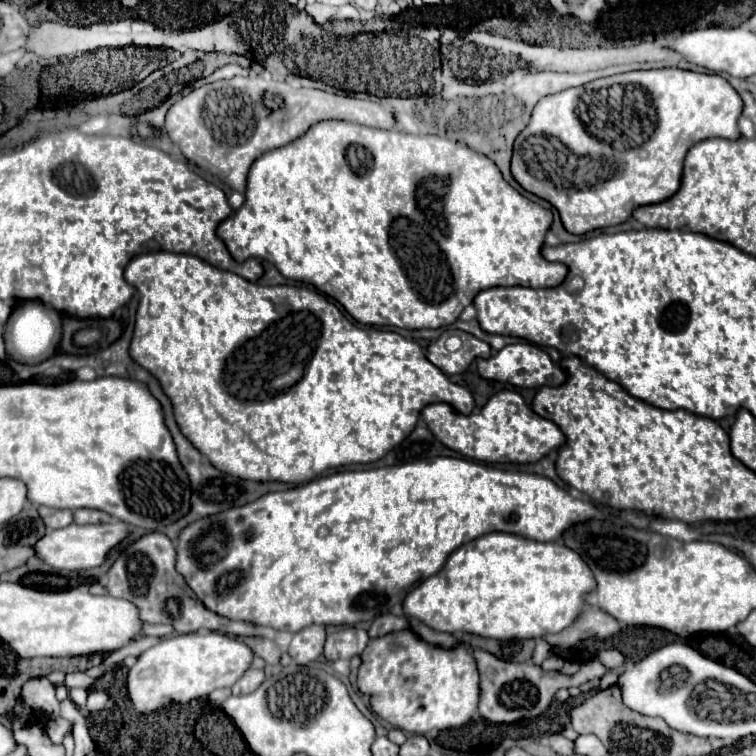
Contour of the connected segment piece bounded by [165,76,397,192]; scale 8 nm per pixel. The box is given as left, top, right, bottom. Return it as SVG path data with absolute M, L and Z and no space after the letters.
M243 76L207 84L205 88L199 88L199 92L193 90L189 96L171 106L165 120L171 142L181 148L185 158L209 170L211 174L217 174L237 192L245 192L247 172L259 156L291 144L291 140L303 136L303 132L317 122L347 120L381 130L393 130L397 124L391 108L385 108L383 114L383 106L377 102L337 96L313 88L297 90L297 104L293 104L293 98L285 98L279 110L271 110L263 104L265 90L259 90L259 86L259 82L251 82L251 78Z

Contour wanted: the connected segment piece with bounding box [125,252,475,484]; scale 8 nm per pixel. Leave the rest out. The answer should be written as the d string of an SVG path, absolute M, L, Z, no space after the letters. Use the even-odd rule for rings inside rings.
M173 252L135 256L125 268L125 280L137 290L141 298L137 308L135 334L129 348L131 358L159 380L163 392L169 396L173 404L175 420L183 436L187 436L187 440L191 440L191 444L195 444L195 448L199 448L199 452L203 452L203 456L207 456L211 464L215 464L215 468L219 468L229 476L239 476L241 480L255 480L255 482L275 480L275 482L301 484L313 480L315 476L319 476L329 468L339 468L347 464L369 464L381 460L389 450L393 450L413 432L415 422L419 420L419 414L427 404L447 402L461 414L471 414L475 406L471 392L459 384L453 384L437 366L433 366L417 342L407 340L391 330L355 326L341 314L341 310L331 300L327 300L317 290L295 288L295 286L253 284L241 278L239 274L219 270L197 256L173 254Z

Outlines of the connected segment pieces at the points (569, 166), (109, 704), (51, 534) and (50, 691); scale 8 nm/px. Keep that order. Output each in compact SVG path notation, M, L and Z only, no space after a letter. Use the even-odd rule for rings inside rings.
M659 68L593 80L581 88L567 88L559 94L539 100L529 126L515 140L511 172L527 192L547 200L559 210L563 226L571 234L587 234L597 228L623 224L631 218L635 208L659 204L677 194L681 188L683 162L689 148L713 136L727 140L741 138L737 126L741 112L741 96L727 82L727 78L719 74L703 74L683 68ZM581 104L589 104L587 118L583 116L583 120ZM589 132L611 132L613 140L607 144Z
M91 690L89 696L87 696L87 712L97 712L97 710L103 710L103 708L113 708L113 700L109 698L109 694L105 692L97 692L97 690Z
M111 522L111 524L87 524L77 526L69 524L65 528L49 530L43 538L35 542L35 558L55 570L87 570L99 566L107 552L119 544L129 534L129 526L125 522Z
M47 678L27 680L21 696L25 704L29 704L39 712L45 712L47 716L59 714L59 700L55 698L55 686Z

